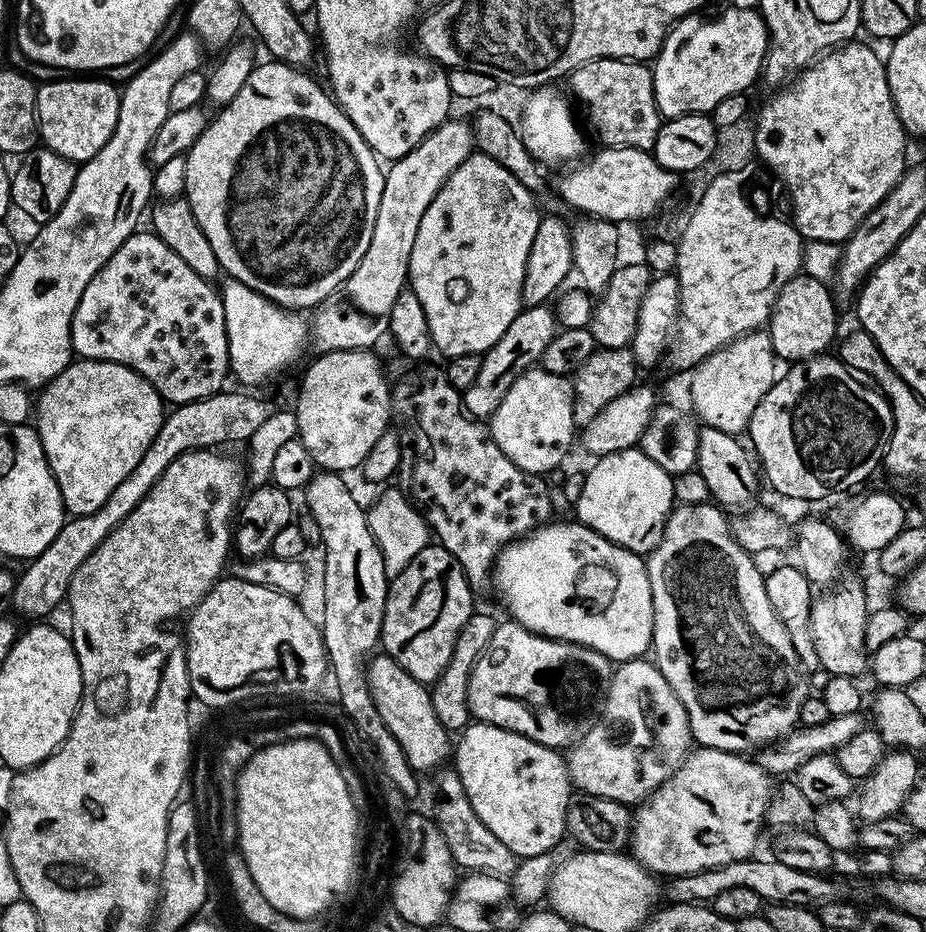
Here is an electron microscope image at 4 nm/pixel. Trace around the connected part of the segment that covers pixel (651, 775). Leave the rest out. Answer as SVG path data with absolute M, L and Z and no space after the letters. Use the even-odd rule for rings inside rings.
M648 658L625 660L615 665L596 723L581 740L567 749L568 778L581 793L636 806L660 788L670 774L674 774L676 767L688 755L692 743L686 710L678 694L670 690L670 682L666 682L660 669Z

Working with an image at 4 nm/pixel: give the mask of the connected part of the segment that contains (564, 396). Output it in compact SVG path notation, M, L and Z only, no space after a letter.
M539 366L528 369L506 390L506 398L502 398L490 418L490 427L498 450L502 450L514 466L527 472L549 474L567 458L572 439L578 436L571 379L545 372Z

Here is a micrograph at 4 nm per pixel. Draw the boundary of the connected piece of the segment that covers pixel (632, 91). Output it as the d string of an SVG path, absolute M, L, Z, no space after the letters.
M595 60L570 74L572 92L588 107L592 128L606 148L637 148L651 152L662 117L654 98L652 70L635 60Z

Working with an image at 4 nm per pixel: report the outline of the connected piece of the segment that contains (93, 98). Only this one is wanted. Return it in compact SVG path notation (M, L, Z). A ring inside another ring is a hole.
M68 78L40 84L36 89L36 126L43 147L62 158L83 162L94 158L114 134L120 109L120 92L104 78Z

